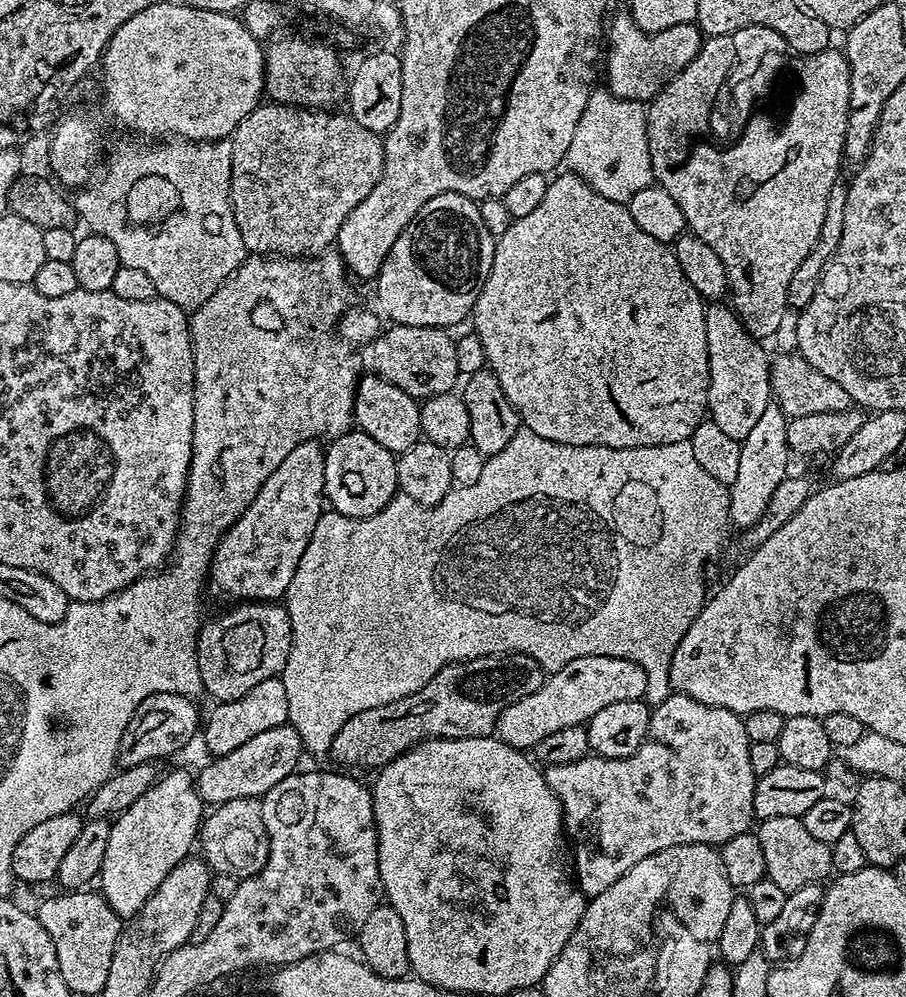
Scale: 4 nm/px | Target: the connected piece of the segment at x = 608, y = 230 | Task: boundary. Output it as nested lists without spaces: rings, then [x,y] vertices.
[[[567,170],[553,175],[548,181],[548,189],[542,198],[542,203],[537,206],[526,218],[513,220],[510,230],[506,234],[498,237],[496,249],[494,250],[494,262],[490,266],[490,274],[478,294],[478,302],[472,308],[470,324],[473,324],[474,334],[482,342],[482,350],[486,350],[488,359],[487,367],[496,375],[498,382],[502,382],[502,390],[506,390],[506,398],[510,398],[510,406],[520,415],[520,423],[525,428],[534,430],[534,434],[539,434],[542,438],[550,438],[550,442],[562,442],[566,446],[614,446],[615,448],[637,448],[638,446],[666,446],[670,442],[691,441],[694,430],[706,418],[708,410],[708,379],[710,378],[710,362],[708,361],[708,347],[706,346],[706,314],[704,313],[706,301],[704,297],[686,282],[686,274],[682,274],[682,266],[678,266],[678,258],[675,251],[669,245],[658,242],[658,238],[650,238],[630,218],[627,207],[618,202],[610,202],[610,198],[602,198],[598,190],[594,190],[582,178],[578,178],[572,172]]]

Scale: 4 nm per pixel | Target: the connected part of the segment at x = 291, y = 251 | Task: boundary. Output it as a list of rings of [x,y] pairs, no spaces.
[[[261,102],[256,109],[233,130],[232,142],[232,177],[230,178],[230,194],[232,195],[232,209],[234,210],[234,222],[238,222],[238,234],[242,234],[242,242],[249,253],[257,256],[318,256],[322,252],[329,251],[336,243],[338,230],[342,230],[342,222],[346,222],[350,210],[374,190],[378,184],[378,178],[382,176],[384,169],[384,142],[379,132],[366,130],[359,122],[354,122],[350,114],[340,110],[317,110],[314,108],[297,108],[295,104],[277,104],[275,102]]]

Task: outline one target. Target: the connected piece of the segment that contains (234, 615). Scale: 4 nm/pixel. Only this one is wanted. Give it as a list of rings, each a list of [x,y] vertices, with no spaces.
[[[247,601],[231,605],[230,609],[208,619],[201,625],[197,636],[199,673],[207,697],[212,696],[217,703],[242,698],[246,691],[266,678],[283,673],[286,659],[289,658],[293,640],[293,628],[288,609],[276,602]]]

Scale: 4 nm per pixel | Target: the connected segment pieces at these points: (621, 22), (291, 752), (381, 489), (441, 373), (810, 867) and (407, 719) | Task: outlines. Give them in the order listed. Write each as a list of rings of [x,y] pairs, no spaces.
[[[621,10],[607,25],[606,42],[605,87],[615,97],[645,103],[651,101],[671,78],[692,62],[699,52],[702,33],[695,23],[679,24],[656,33],[644,32],[634,22],[630,12]]]
[[[289,723],[274,726],[274,730],[265,730],[263,734],[250,738],[250,742],[238,746],[238,750],[209,759],[209,764],[200,773],[195,773],[196,793],[208,806],[234,802],[234,798],[262,798],[274,790],[282,778],[301,767],[300,756],[304,755],[304,743],[302,738],[298,738],[298,730],[294,730]]]
[[[353,430],[343,432],[327,445],[324,454],[324,495],[331,511],[346,518],[365,520],[378,514],[398,495],[400,483],[396,456],[370,434]]]
[[[392,324],[385,327],[379,338],[370,345],[370,352],[372,352],[371,371],[377,376],[386,378],[386,382],[394,382],[394,386],[398,386],[398,390],[406,390],[406,394],[410,394],[417,402],[428,400],[434,394],[446,394],[453,391],[461,379],[455,339],[442,328]]]
[[[801,817],[766,818],[759,821],[755,833],[758,842],[762,842],[766,878],[775,882],[783,892],[802,890],[802,886],[821,883],[825,879],[823,876],[832,872],[832,845],[813,838]]]
[[[495,652],[473,660],[450,662],[426,686],[374,710],[356,712],[332,739],[331,759],[356,768],[379,770],[395,756],[424,740],[439,736],[490,736],[502,710],[544,684],[546,673],[540,663],[521,652]]]

